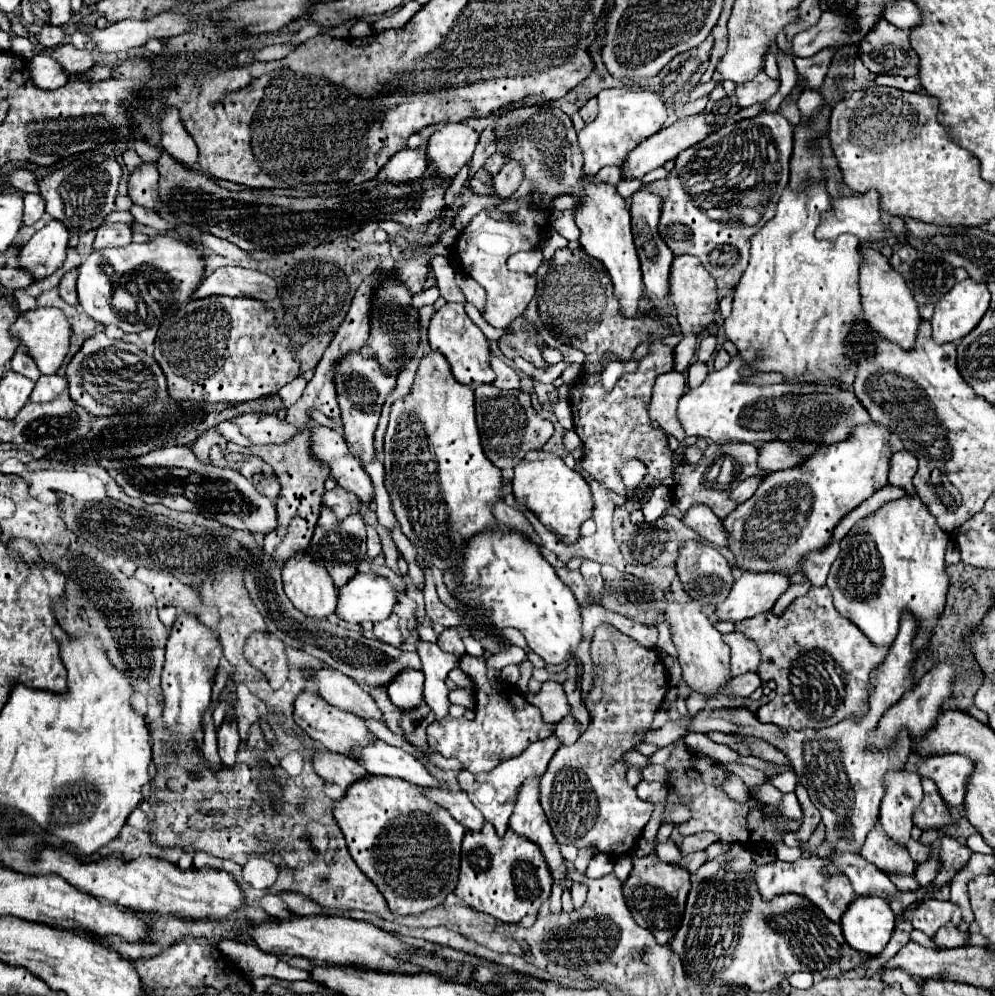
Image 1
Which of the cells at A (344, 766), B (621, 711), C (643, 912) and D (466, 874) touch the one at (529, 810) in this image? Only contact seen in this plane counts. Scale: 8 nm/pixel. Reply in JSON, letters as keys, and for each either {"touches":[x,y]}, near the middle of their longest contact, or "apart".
{"A":"apart","B":{"touches":[545,814]},"C":"apart","D":{"touches":[539,850]}}

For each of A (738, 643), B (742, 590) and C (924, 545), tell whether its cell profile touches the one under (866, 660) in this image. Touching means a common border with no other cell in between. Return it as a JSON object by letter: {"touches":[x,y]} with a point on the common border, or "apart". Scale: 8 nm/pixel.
{"A":{"touches":[755,644]},"B":{"touches":[753,616]},"C":{"touches":[851,621]}}

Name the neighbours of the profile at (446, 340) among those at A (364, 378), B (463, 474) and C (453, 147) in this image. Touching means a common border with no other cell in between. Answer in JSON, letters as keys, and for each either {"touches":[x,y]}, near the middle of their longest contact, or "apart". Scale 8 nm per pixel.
{"A":"apart","B":{"touches":[450,368]},"C":"apart"}

